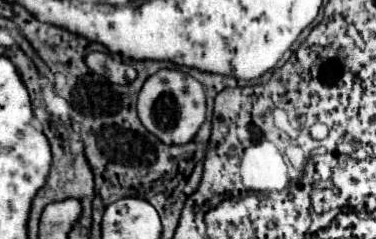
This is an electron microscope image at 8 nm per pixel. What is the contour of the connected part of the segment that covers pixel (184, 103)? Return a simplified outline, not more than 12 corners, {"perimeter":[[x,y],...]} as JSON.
{"perimeter":[[159,70],[139,92],[141,124],[187,144],[205,122],[203,86]]}

